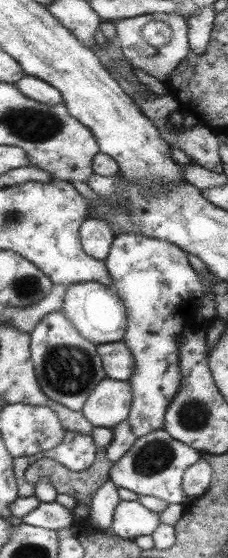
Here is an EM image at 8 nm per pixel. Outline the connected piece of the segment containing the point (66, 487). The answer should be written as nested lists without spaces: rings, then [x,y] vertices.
[[[96,448],[93,463],[81,471],[71,471],[57,460],[41,458],[31,463],[24,475],[30,482],[35,475],[45,476],[57,494],[72,497],[76,505],[85,505],[89,511],[92,496],[108,480],[111,466],[111,462],[106,458],[106,451]]]

